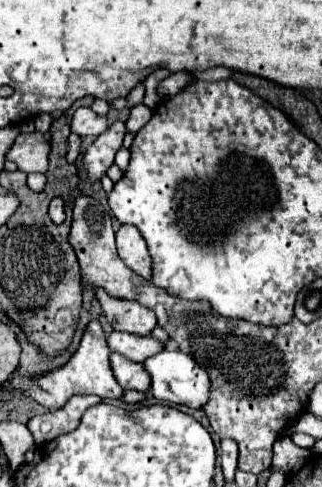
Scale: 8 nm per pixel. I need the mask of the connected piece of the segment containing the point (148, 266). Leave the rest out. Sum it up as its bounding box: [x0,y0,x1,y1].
[116,225,152,279]

